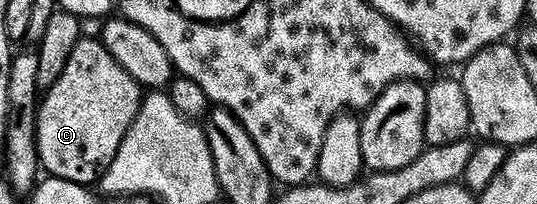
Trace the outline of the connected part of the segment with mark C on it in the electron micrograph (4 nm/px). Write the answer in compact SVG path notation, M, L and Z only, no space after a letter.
M81 37L74 45L61 76L54 81L48 91L43 92L36 108L36 152L40 166L51 178L64 179L68 184L95 184L106 173L110 161L126 137L126 129L134 121L140 108L142 88L114 57L105 49L104 44L96 37Z

